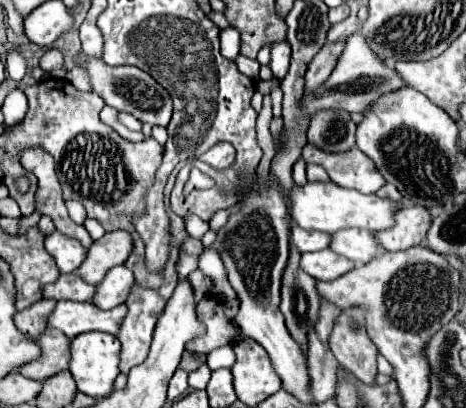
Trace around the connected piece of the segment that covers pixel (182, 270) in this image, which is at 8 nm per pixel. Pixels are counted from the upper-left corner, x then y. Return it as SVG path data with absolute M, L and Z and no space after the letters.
M187 238L187 240L185 240L185 244L183 244L183 248L181 248L181 258L179 258L179 262L177 262L179 278L185 278L185 276L189 276L193 270L197 270L201 252L203 252L201 240L195 240L195 238Z

